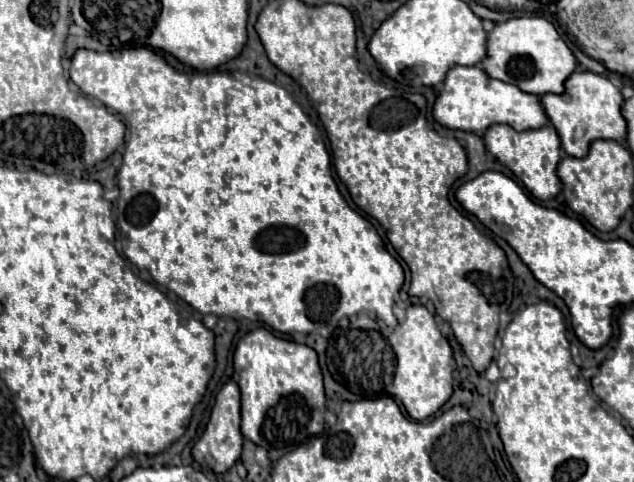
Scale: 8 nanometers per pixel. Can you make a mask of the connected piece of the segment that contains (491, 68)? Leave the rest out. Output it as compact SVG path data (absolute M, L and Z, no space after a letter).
M513 18L497 24L489 32L487 58L481 64L491 78L517 84L525 92L543 96L565 92L565 80L575 72L577 58L549 20Z

